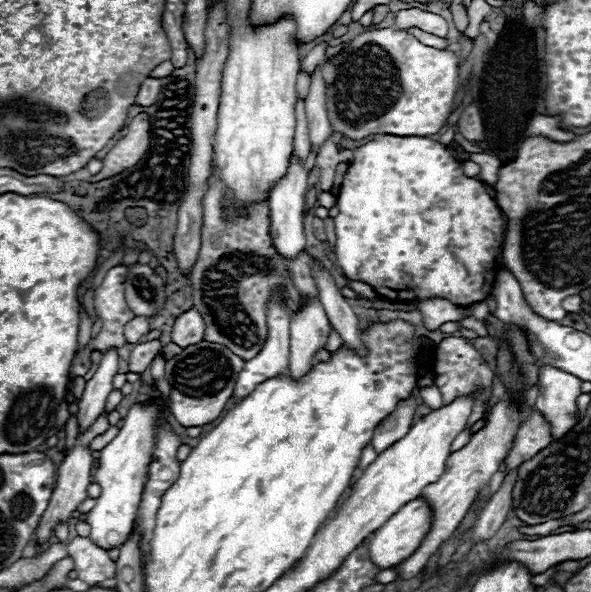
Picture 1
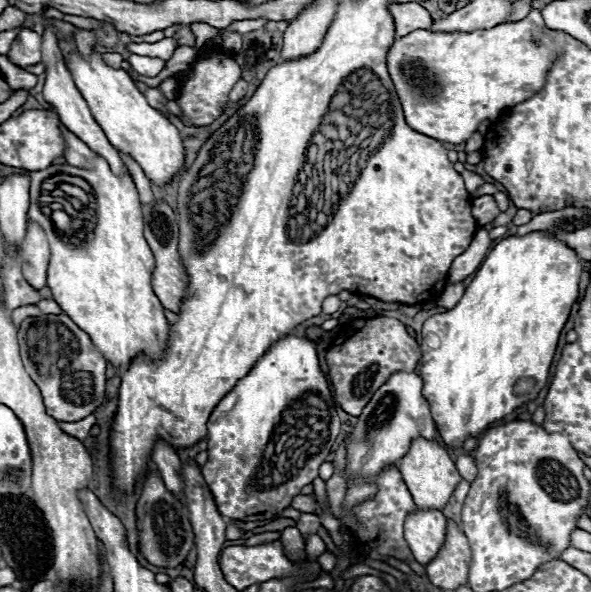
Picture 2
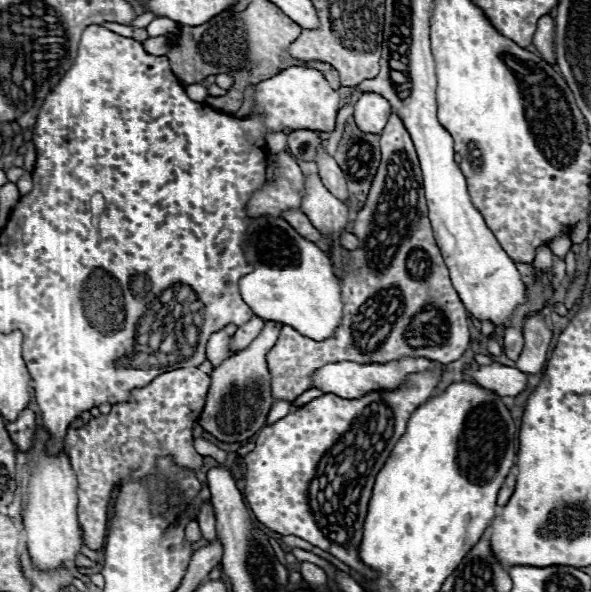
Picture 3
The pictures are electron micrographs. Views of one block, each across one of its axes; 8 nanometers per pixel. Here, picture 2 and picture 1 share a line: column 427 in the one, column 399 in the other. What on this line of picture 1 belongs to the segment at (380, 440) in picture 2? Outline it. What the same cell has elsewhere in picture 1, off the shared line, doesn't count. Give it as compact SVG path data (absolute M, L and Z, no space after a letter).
M410 394L406 400L398 402L396 410L386 416L376 428L374 428L374 436L372 436L372 446L374 450L380 454L384 448L392 446L396 440L400 440L400 436L404 436L414 420L414 412L416 412L416 396Z

